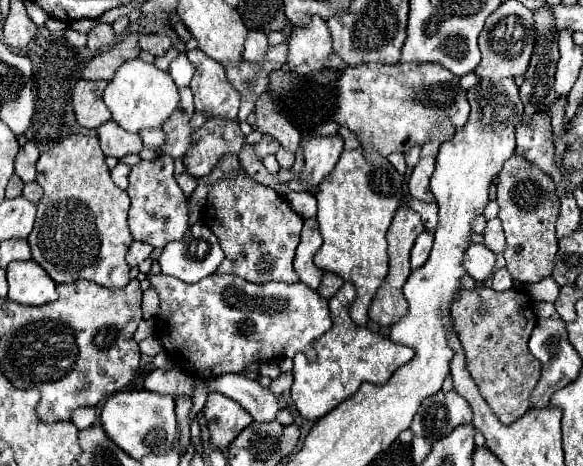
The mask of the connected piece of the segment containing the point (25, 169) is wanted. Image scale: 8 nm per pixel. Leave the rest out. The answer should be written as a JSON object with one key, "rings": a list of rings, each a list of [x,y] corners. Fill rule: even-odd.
{"rings":[[[26,142],[18,156],[16,156],[16,174],[24,180],[24,182],[34,182],[34,176],[36,176],[36,162],[38,162],[38,148],[34,142]]]}

